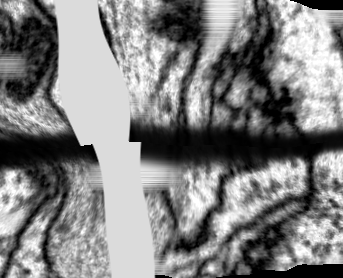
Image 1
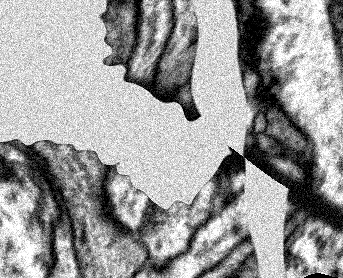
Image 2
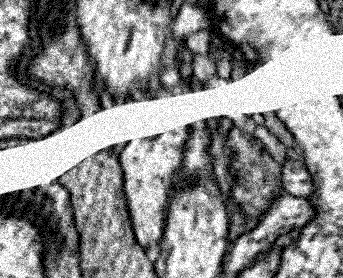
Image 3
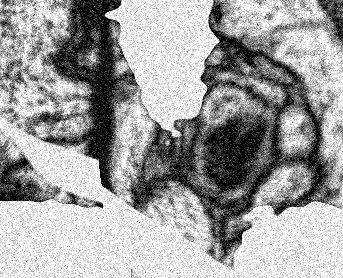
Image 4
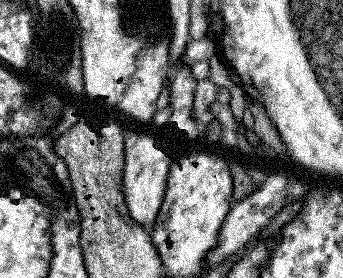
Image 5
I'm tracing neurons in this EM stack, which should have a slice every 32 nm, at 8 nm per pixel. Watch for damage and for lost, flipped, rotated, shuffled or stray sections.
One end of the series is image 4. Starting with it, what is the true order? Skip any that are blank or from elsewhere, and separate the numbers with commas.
4, 3, 5, 1, 2

